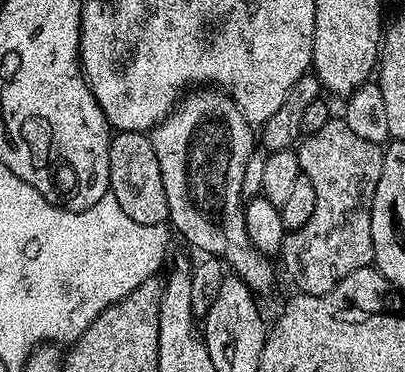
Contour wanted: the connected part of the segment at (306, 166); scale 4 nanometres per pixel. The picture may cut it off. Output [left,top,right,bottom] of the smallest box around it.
[281,120,384,296]

